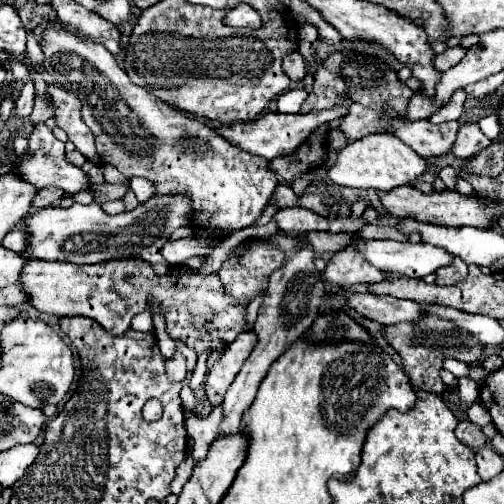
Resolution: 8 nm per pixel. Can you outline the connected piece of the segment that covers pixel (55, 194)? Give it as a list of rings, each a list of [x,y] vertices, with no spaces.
[[[42,188],[36,196],[34,196],[34,208],[48,208],[52,206],[56,200],[60,200],[64,196],[64,192],[60,192],[60,188]]]

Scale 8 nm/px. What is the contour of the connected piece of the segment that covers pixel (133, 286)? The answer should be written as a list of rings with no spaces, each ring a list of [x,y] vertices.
[[[32,258],[24,272],[20,274],[20,282],[24,292],[28,294],[34,308],[54,316],[86,316],[96,320],[108,334],[122,336],[130,330],[130,322],[136,314],[150,310],[152,314],[160,314],[166,320],[166,332],[174,342],[184,342],[196,354],[222,354],[238,334],[244,332],[246,326],[246,304],[238,302],[234,296],[224,292],[224,284],[218,274],[198,274],[188,266],[170,266],[168,274],[158,276],[142,258],[126,258],[126,260],[108,260],[98,264],[72,264],[72,262],[46,262]]]

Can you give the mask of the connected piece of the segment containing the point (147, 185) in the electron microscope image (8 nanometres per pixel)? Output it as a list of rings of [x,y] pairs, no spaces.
[[[132,178],[130,180],[130,188],[134,190],[138,202],[144,202],[144,200],[148,200],[148,196],[152,196],[156,184],[150,182],[150,180],[146,180],[146,178]]]

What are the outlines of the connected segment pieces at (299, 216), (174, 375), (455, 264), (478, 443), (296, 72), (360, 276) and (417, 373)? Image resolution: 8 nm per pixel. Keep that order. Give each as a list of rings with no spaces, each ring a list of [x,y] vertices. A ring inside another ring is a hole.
[[[302,206],[282,208],[274,214],[272,222],[278,224],[284,232],[310,232],[310,230],[328,230],[328,220],[312,210]]]
[[[176,352],[170,360],[166,360],[166,378],[170,382],[182,382],[186,378],[188,370],[186,370],[186,358]]]
[[[452,258],[452,262],[448,266],[442,266],[436,270],[436,282],[438,284],[456,284],[456,282],[464,280],[466,274],[468,274],[468,264],[460,258]]]
[[[460,422],[456,426],[456,436],[466,444],[466,446],[472,446],[474,450],[480,450],[484,444],[486,444],[486,436],[482,434],[482,428],[472,424],[472,422]]]
[[[292,52],[292,56],[284,58],[284,72],[290,76],[290,80],[294,84],[302,82],[306,76],[306,66],[304,66],[304,58],[300,56],[300,52]]]
[[[352,248],[332,256],[324,270],[324,282],[340,288],[350,288],[362,282],[366,284],[382,282],[384,278],[386,278],[384,272],[380,272],[378,268],[372,268],[372,264],[368,264],[362,256],[356,256]]]
[[[428,316],[420,324],[394,324],[394,326],[384,326],[384,336],[388,338],[390,346],[402,356],[402,362],[406,366],[406,374],[412,380],[412,386],[416,390],[428,390],[428,392],[444,392],[446,386],[440,380],[440,368],[442,360],[446,356],[452,356],[468,366],[480,364],[480,356],[484,346],[480,344],[478,338],[472,334],[460,334],[460,328],[454,326],[452,322],[440,320],[436,316]],[[446,348],[446,350],[440,350]]]

